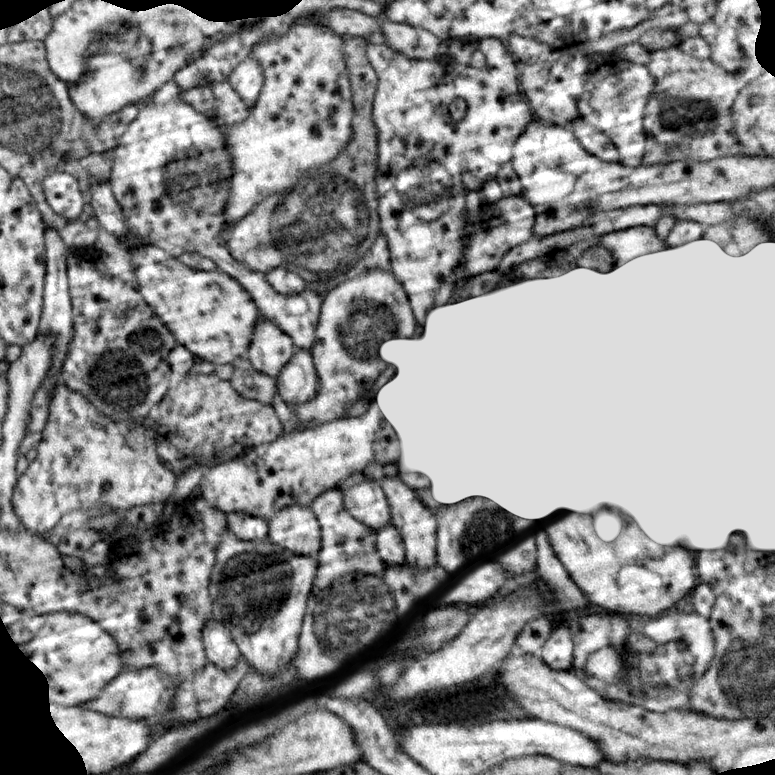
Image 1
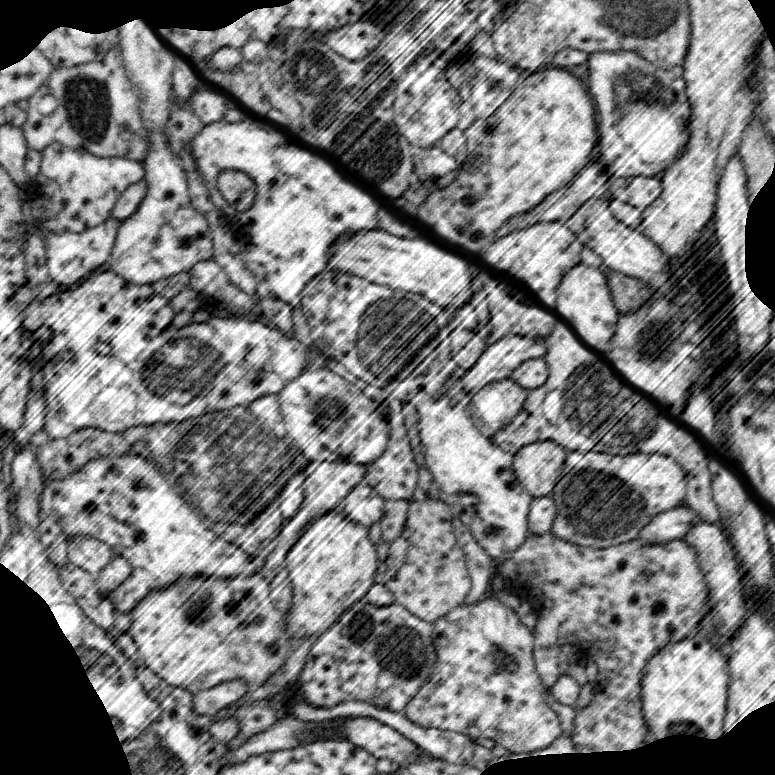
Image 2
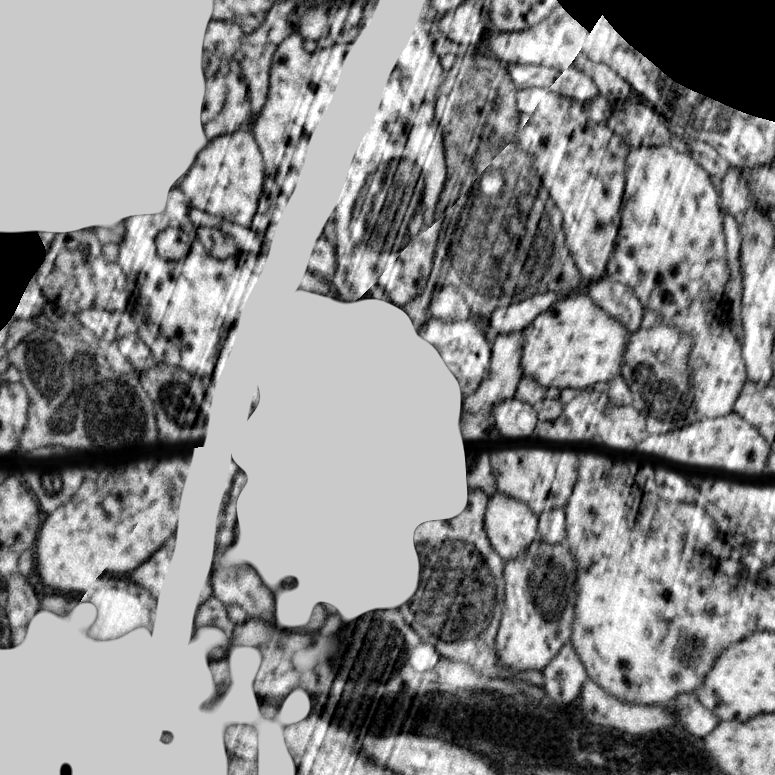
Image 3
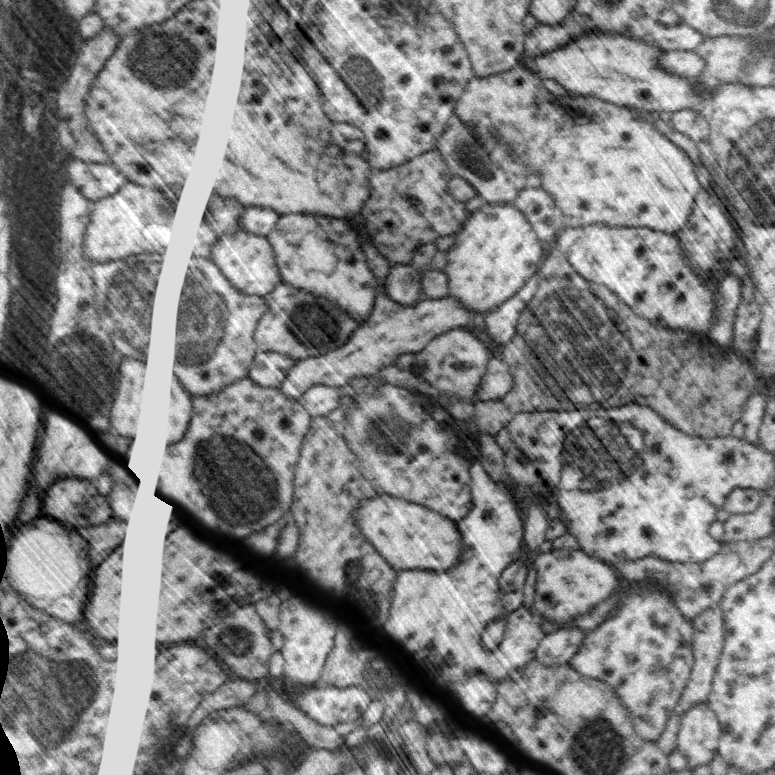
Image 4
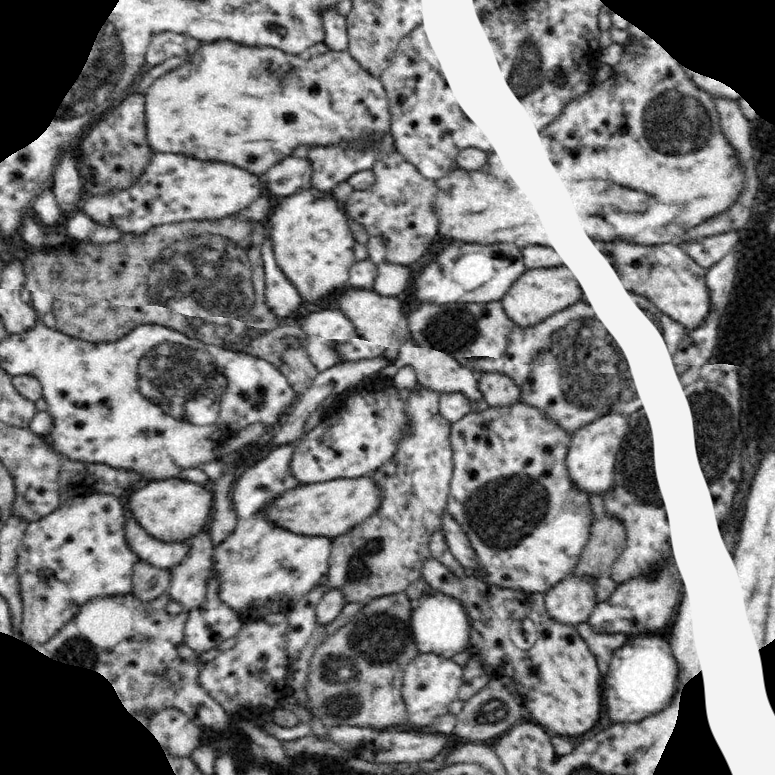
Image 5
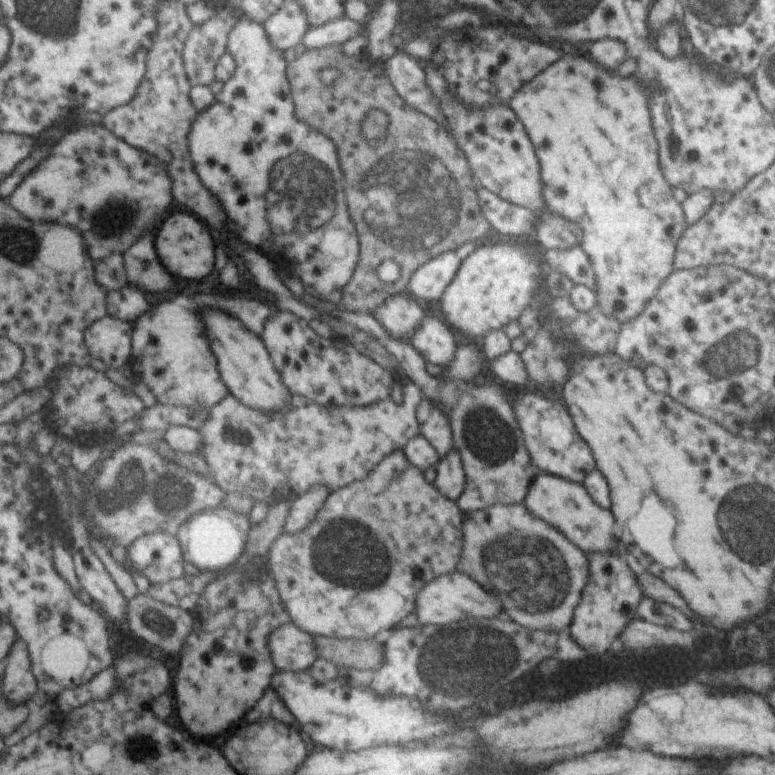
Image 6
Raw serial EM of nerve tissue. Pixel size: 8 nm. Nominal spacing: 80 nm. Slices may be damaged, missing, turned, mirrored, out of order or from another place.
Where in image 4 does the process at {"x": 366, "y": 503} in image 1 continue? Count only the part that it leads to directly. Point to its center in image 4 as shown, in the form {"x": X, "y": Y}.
{"x": 301, "y": 324}

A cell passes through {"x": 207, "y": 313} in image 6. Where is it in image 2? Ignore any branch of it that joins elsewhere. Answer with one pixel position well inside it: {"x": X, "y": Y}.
{"x": 411, "y": 266}

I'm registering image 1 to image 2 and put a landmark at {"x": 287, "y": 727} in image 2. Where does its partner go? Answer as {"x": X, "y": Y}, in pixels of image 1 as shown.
{"x": 58, "y": 257}

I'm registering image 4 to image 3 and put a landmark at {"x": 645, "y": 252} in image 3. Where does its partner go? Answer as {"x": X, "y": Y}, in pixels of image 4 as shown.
{"x": 599, "y": 200}

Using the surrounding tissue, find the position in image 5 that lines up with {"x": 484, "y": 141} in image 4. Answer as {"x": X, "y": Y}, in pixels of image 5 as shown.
{"x": 353, "y": 128}

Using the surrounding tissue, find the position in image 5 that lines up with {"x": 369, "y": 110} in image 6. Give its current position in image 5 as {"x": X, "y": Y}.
{"x": 105, "y": 277}

